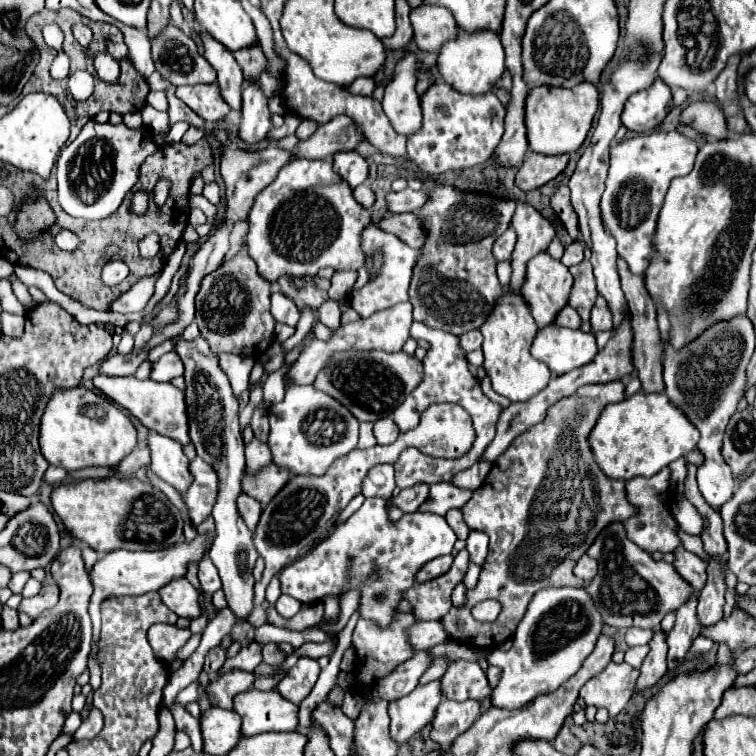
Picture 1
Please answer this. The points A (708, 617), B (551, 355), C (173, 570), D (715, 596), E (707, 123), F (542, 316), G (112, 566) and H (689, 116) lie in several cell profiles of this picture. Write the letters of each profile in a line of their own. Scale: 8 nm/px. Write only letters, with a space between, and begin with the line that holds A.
A D
B
C G
E H
F

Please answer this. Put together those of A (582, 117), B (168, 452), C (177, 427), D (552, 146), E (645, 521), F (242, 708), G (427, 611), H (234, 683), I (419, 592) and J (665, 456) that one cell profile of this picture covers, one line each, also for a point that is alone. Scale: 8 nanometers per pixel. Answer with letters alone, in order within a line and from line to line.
A D
B
C
E
F
G I
H
J

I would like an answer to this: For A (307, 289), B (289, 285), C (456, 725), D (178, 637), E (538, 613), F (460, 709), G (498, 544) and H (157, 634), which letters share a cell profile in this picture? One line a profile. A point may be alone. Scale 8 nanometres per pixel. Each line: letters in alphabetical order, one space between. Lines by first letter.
A B
C F
D H
E
G

